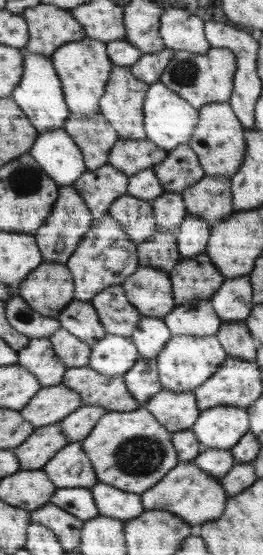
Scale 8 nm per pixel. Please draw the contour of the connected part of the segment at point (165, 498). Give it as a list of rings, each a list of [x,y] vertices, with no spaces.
[[[180,461],[179,465],[172,469],[162,481],[142,494],[145,509],[172,512],[192,526],[214,522],[215,519],[222,517],[228,498],[227,491],[220,483],[220,479],[203,471],[194,461],[186,461],[186,463]]]

